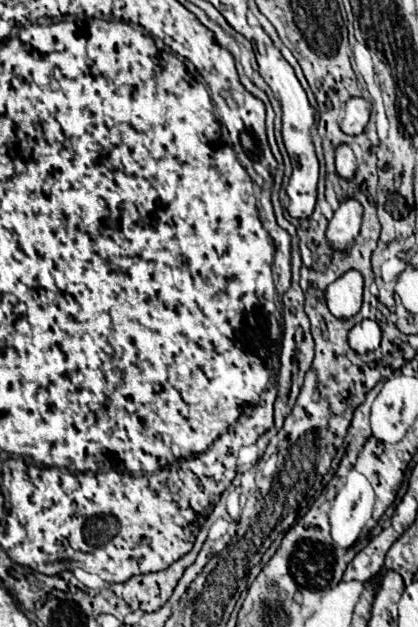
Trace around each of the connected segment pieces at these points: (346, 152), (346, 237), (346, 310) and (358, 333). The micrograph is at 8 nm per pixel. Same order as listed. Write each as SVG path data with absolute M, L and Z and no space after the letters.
M341 144L335 152L335 164L337 164L337 174L343 178L343 180L353 180L355 178L355 172L357 172L357 160L355 160L355 154L349 146Z
M345 200L341 208L333 214L327 228L327 240L335 252L347 252L355 236L359 236L363 208L357 200Z
M357 270L345 272L325 292L329 312L339 320L349 320L361 310L363 276Z
M363 320L355 324L349 332L349 346L359 354L377 350L379 342L381 342L381 328L373 320Z

